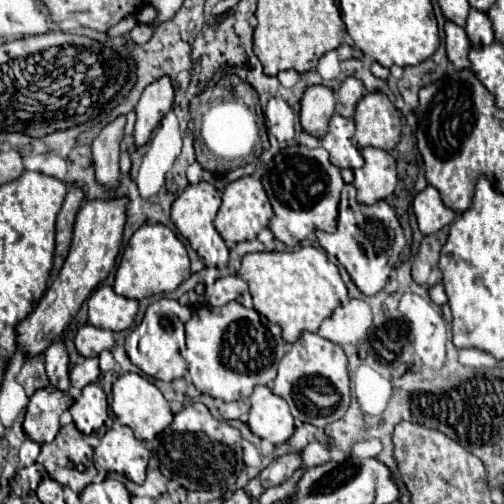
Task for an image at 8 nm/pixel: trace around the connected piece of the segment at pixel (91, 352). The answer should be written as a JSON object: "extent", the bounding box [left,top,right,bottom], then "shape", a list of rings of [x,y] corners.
{"extent":[75,324,115,356],"shape":[[[85,324],[77,330],[75,346],[81,356],[99,356],[103,350],[111,350],[115,344],[115,334],[91,324]]]}

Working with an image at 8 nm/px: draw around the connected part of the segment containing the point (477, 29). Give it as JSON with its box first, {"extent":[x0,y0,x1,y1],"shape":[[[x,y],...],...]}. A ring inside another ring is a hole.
{"extent":[465,8,495,46],"shape":[[[475,8],[469,12],[465,32],[471,38],[473,46],[491,44],[495,40],[495,32],[493,32],[493,26],[491,26],[491,20],[489,20],[487,12],[477,12]]]}

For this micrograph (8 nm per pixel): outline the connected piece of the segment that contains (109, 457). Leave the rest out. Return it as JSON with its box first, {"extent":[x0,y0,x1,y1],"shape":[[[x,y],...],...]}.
{"extent":[93,421,149,484],"shape":[[[115,421],[95,448],[93,462],[99,472],[117,472],[135,484],[143,484],[149,456],[147,446],[135,438],[133,430]]]}

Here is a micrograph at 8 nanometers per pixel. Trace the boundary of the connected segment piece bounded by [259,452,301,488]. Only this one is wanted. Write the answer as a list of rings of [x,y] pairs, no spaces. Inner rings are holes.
[[[289,452],[285,456],[279,456],[275,458],[261,474],[261,482],[265,488],[271,488],[271,486],[279,486],[281,482],[289,480],[291,474],[301,466],[301,452]]]

